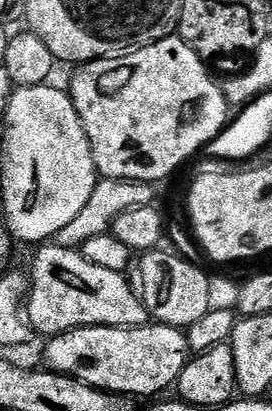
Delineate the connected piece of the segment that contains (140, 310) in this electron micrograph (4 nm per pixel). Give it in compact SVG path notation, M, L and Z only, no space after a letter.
M41 246L33 256L27 276L27 303L23 312L34 333L48 338L72 328L142 328L151 317L138 289L129 285L125 272L107 270L87 262L80 251L60 246Z

